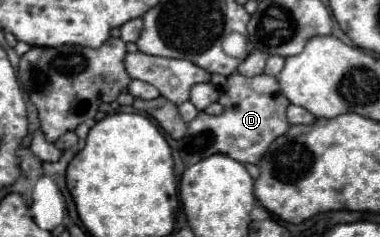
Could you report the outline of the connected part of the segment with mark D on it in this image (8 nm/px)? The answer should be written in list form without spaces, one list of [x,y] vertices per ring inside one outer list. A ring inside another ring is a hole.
[[[235,72],[221,88],[221,98],[229,98],[227,102],[221,100],[221,104],[225,106],[223,114],[209,116],[205,112],[199,112],[197,118],[189,122],[187,136],[179,140],[179,154],[183,162],[191,166],[213,154],[227,154],[241,164],[259,164],[269,144],[289,130],[285,116],[289,100],[281,94],[277,78],[267,74],[247,78]]]

